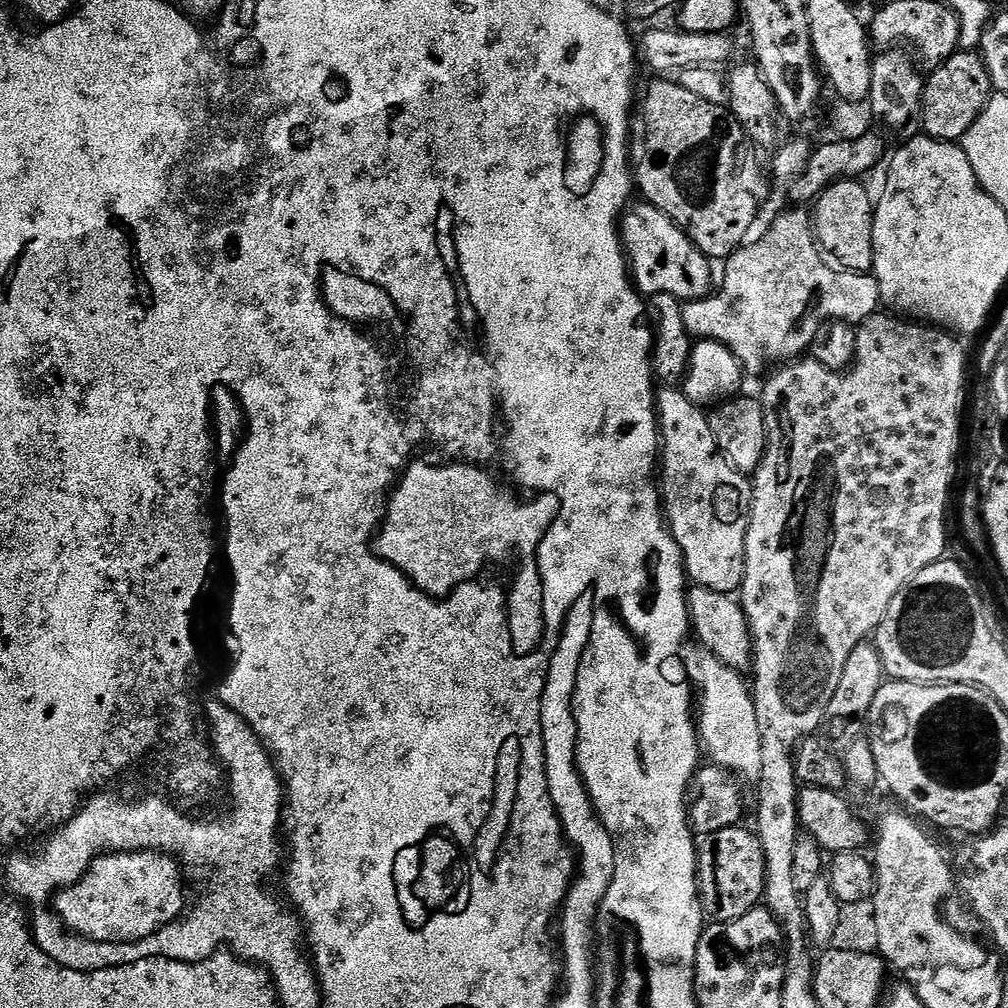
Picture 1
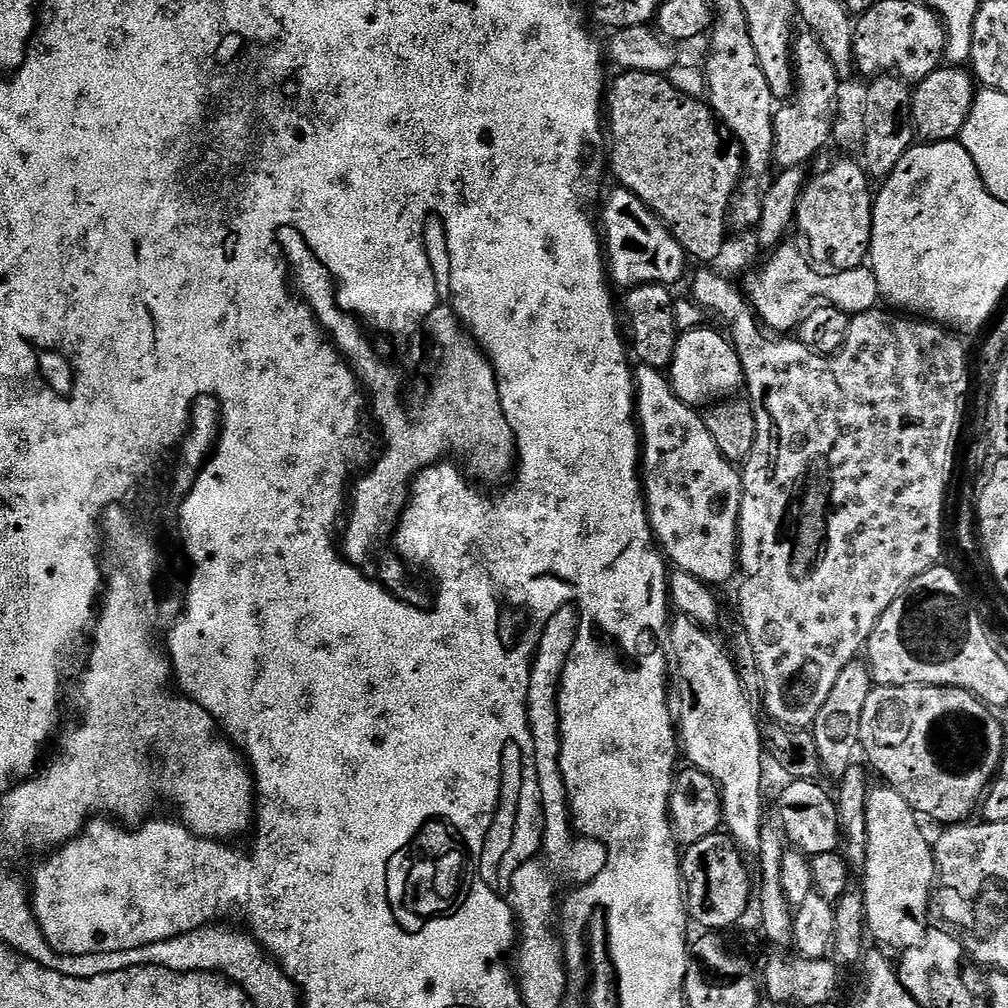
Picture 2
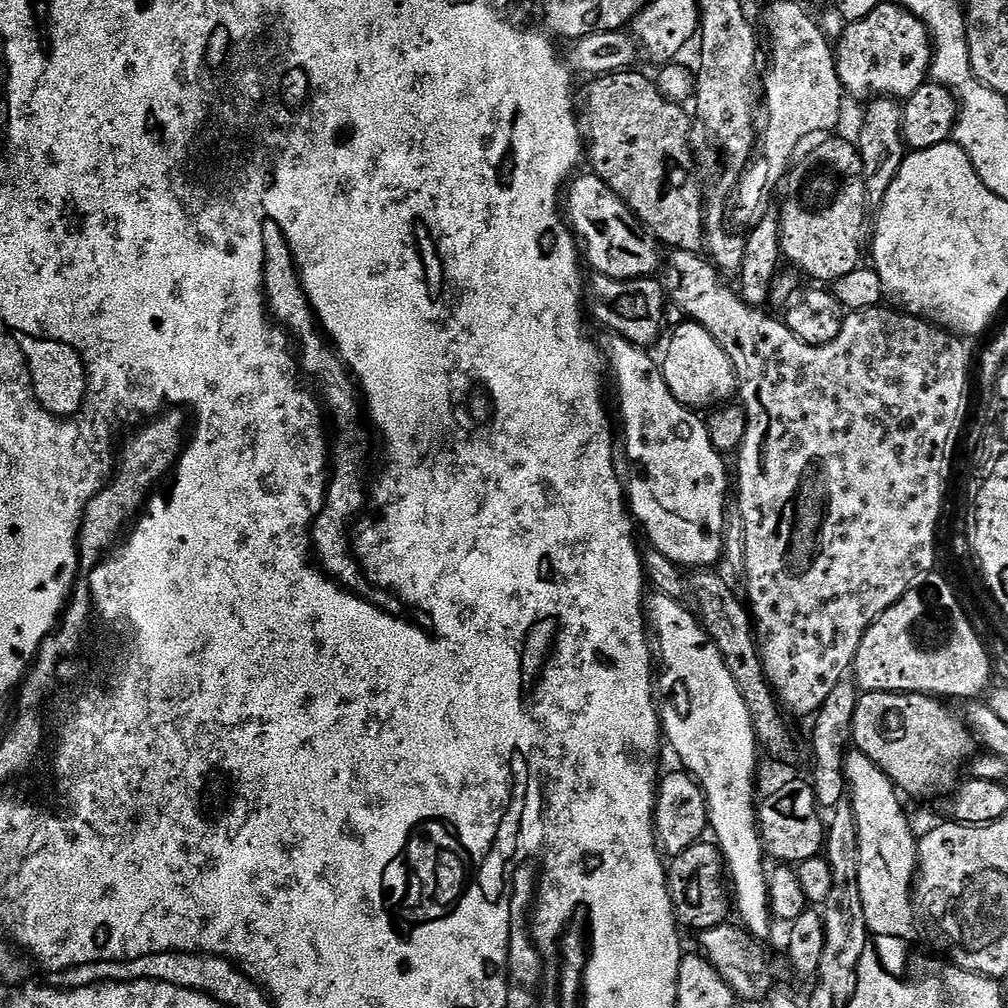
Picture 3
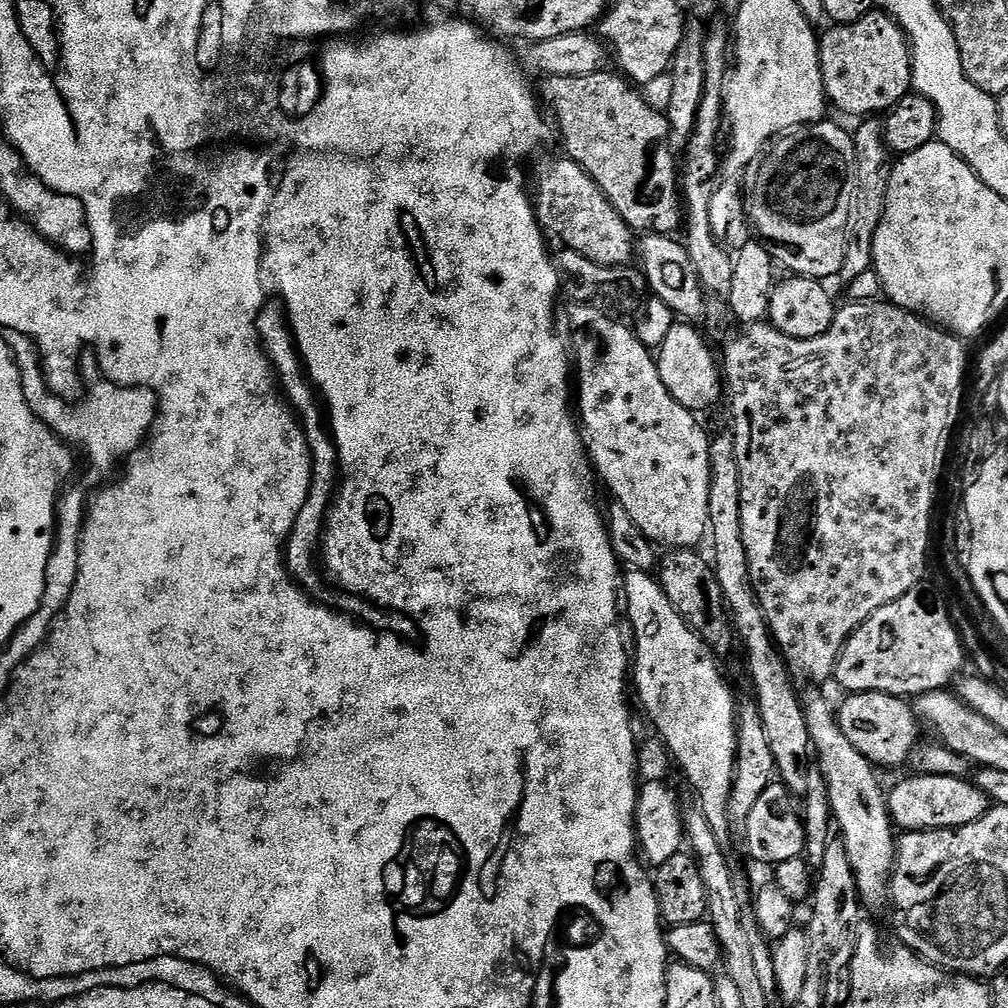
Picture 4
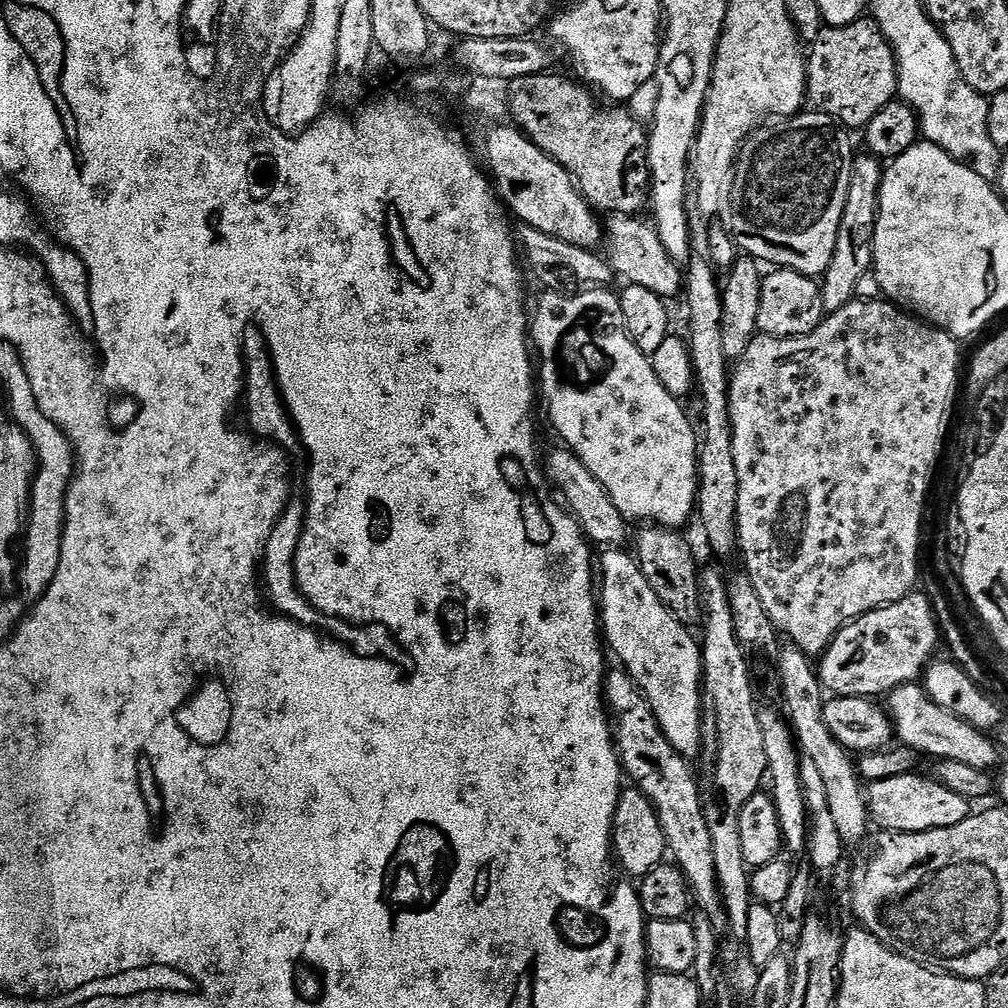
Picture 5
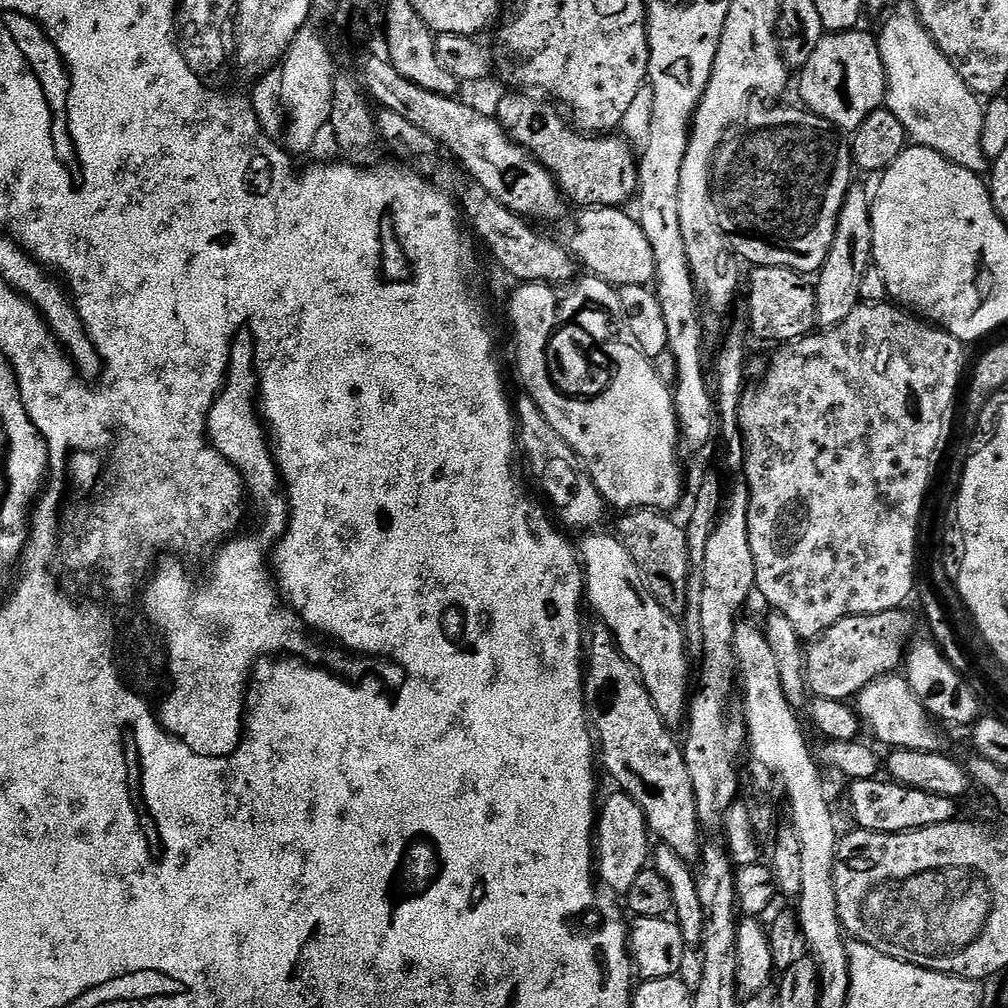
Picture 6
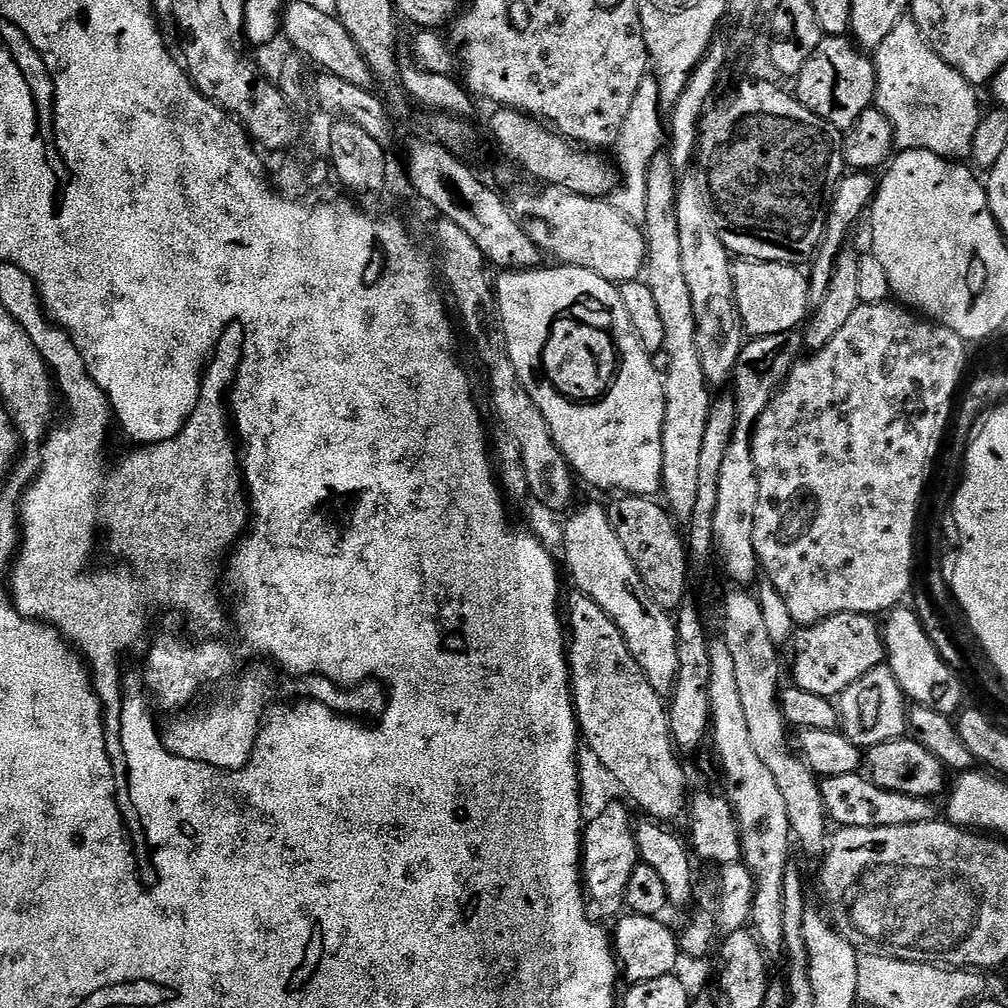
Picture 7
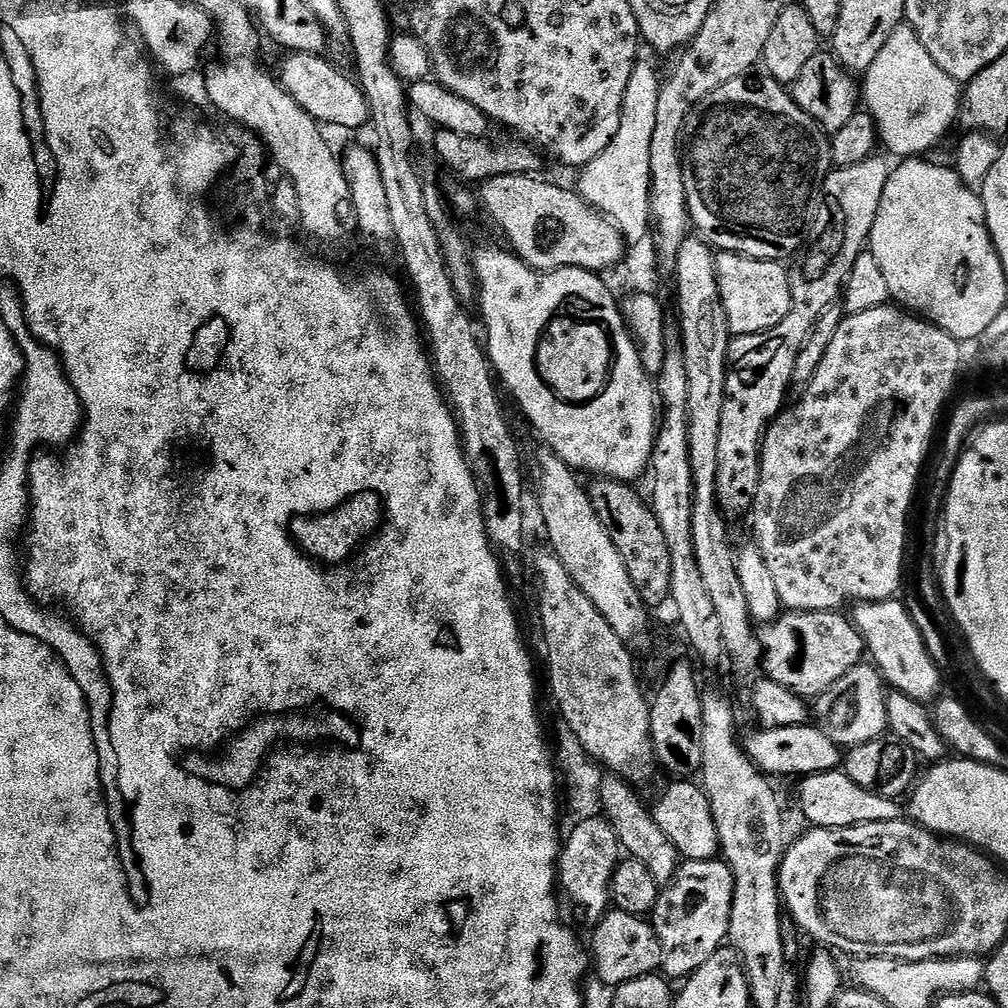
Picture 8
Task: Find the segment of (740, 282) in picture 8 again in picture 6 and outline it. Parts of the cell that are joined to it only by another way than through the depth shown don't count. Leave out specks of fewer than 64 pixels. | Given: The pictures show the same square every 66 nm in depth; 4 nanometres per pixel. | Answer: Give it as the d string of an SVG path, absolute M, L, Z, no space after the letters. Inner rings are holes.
M755 267L752 272L748 286L747 315L753 337L773 344L785 344L809 335L817 325L815 285L803 273L791 268Z

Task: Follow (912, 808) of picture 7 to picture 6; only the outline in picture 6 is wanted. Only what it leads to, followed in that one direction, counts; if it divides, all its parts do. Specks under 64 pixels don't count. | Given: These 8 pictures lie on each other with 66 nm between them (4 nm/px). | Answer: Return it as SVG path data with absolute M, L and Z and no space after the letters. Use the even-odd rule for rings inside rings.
M878 778L873 780L855 780L849 785L849 787L851 787L848 792L850 812L857 823L855 825L863 831L876 833L912 832L915 829L942 825L950 820L957 819L958 812L956 812L956 808L958 808L958 804L955 800L950 800L934 793L921 791L920 789L909 788L897 784L892 780L885 780L886 782L880 781L881 779Z

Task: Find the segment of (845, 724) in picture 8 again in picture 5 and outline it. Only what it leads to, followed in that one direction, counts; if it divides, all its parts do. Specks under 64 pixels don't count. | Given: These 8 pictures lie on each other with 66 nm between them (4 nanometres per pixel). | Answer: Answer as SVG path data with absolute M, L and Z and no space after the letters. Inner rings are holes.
M914 682L903 684L889 693L887 700L886 710L893 731L903 745L917 750L925 757L932 756L934 760L966 762L966 766L978 766L978 770L983 772L995 769L994 766L1002 755L997 741L989 733L970 726L970 722L943 710L933 702L921 685Z

